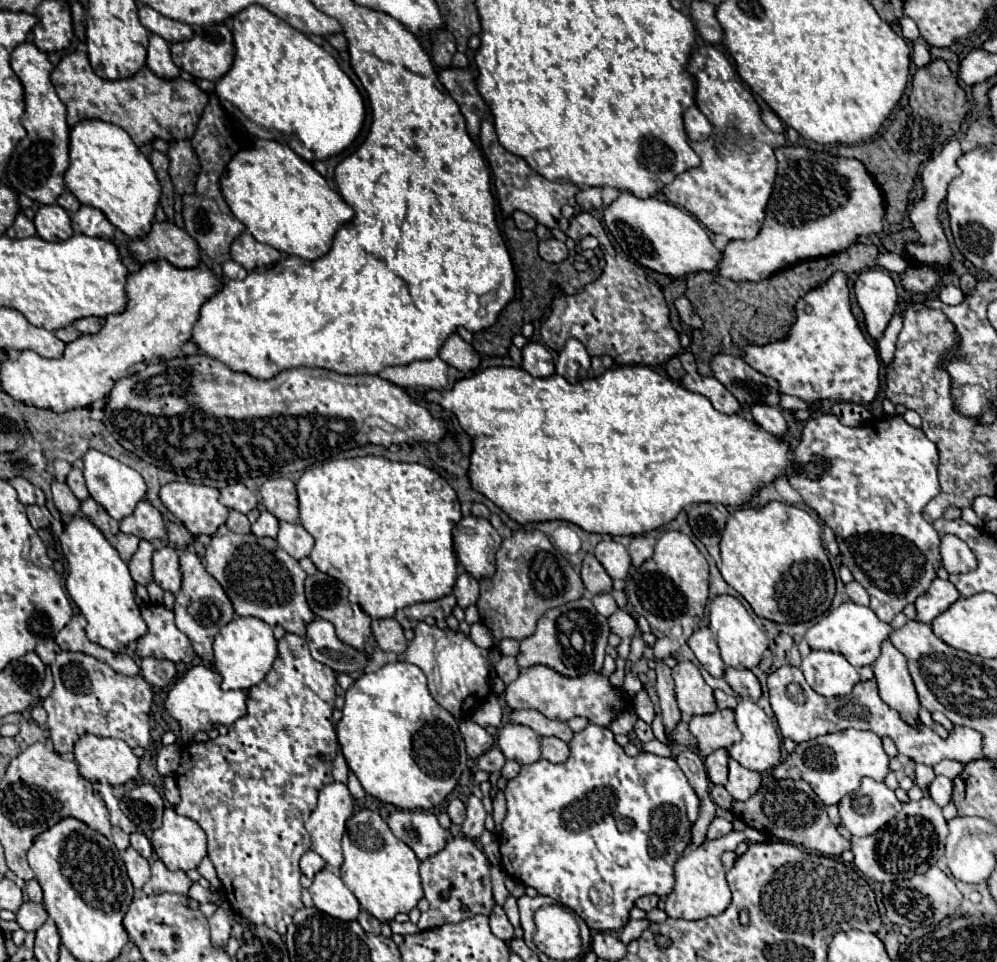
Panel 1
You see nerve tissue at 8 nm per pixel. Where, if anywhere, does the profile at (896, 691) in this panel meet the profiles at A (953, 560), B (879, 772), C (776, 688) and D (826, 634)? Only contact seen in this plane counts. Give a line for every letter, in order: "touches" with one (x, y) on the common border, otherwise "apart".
A: apart
B: apart
C: touches (892, 708)
D: touches (880, 650)

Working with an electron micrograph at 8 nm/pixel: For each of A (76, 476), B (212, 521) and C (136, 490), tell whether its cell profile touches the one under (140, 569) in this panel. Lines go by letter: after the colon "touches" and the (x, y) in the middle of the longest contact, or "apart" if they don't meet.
A: apart
B: apart
C: apart

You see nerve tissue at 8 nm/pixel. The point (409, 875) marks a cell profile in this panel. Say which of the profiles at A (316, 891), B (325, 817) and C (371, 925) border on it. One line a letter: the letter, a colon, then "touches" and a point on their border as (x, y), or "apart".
A: touches (349, 889)
B: touches (341, 839)
C: touches (371, 914)

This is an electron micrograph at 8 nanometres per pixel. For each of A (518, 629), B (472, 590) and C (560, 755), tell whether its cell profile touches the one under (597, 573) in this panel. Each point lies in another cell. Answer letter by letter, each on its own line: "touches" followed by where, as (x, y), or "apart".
A: touches (582, 581)
B: apart
C: apart

